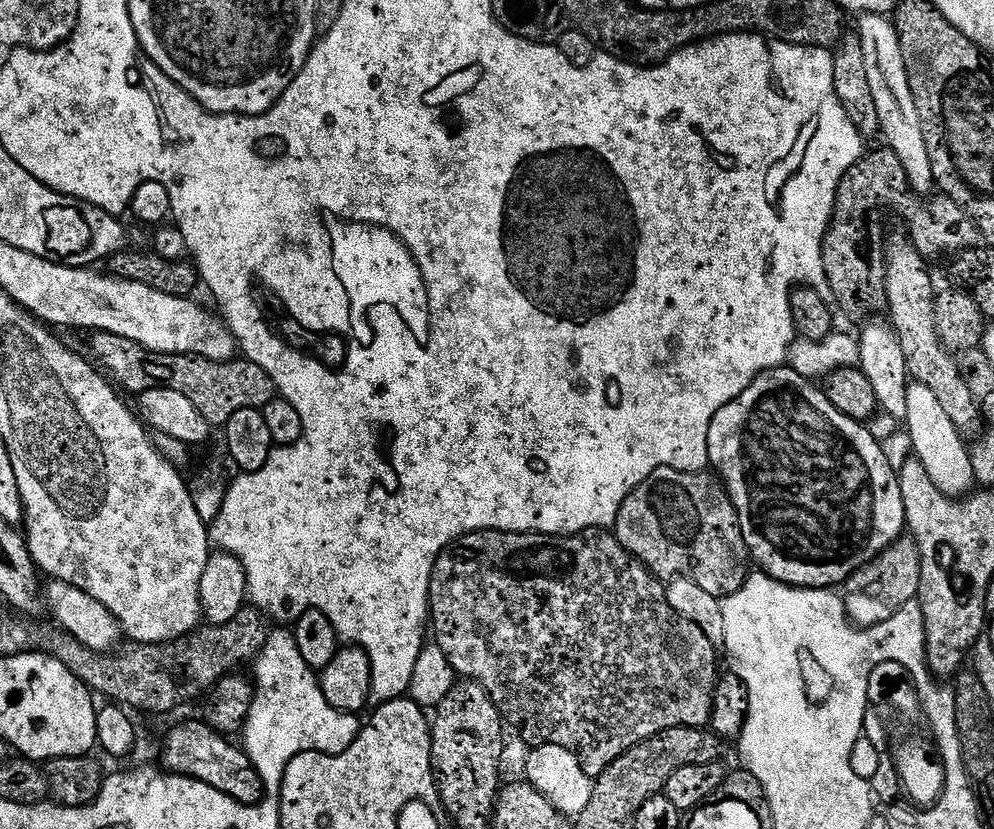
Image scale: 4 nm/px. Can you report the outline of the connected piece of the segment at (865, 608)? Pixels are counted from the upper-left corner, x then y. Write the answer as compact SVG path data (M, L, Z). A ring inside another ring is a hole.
M905 534L895 540L885 552L875 556L868 564L863 564L849 580L844 581L842 595L849 621L857 626L867 626L890 619L898 609L906 606L906 602L919 597L921 578L920 548L911 535Z

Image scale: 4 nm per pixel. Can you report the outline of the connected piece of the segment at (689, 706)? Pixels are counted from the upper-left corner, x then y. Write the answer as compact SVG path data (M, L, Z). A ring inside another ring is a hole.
M588 528L585 532L574 532L571 534L561 534L559 536L548 536L545 532L498 532L495 530L485 530L482 532L468 532L460 539L448 544L440 551L440 556L436 560L436 565L432 571L432 585L430 586L430 624L436 628L435 643L440 644L442 650L449 656L449 662L452 663L453 670L461 677L476 680L490 694L494 706L498 709L501 717L509 725L512 724L525 736L526 739L532 740L533 745L538 744L557 744L566 750L570 750L578 758L582 770L593 778L602 775L616 759L622 754L626 754L634 745L640 744L643 740L648 740L652 736L657 736L660 732L665 732L671 728L702 728L705 727L712 719L712 707L714 706L716 683L718 671L716 672L716 654L718 648L711 644L710 638L707 637L702 628L695 621L688 618L683 611L676 612L671 608L670 602L667 601L665 585L654 575L653 569L648 565L637 560L632 553L625 550L620 544L620 539L611 531L601 530L599 528Z

